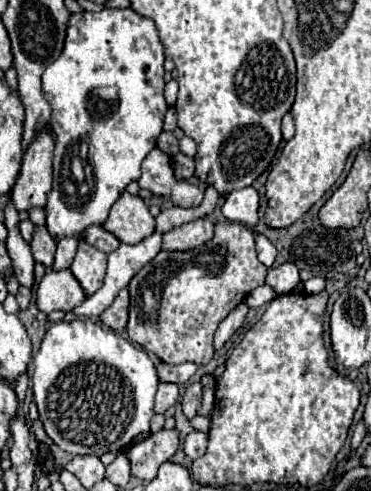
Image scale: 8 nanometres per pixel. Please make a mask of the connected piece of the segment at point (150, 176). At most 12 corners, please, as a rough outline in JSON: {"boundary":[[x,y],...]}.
{"boundary":[[153,148],[137,182],[179,208],[199,206],[203,192],[175,176],[171,158]]}

